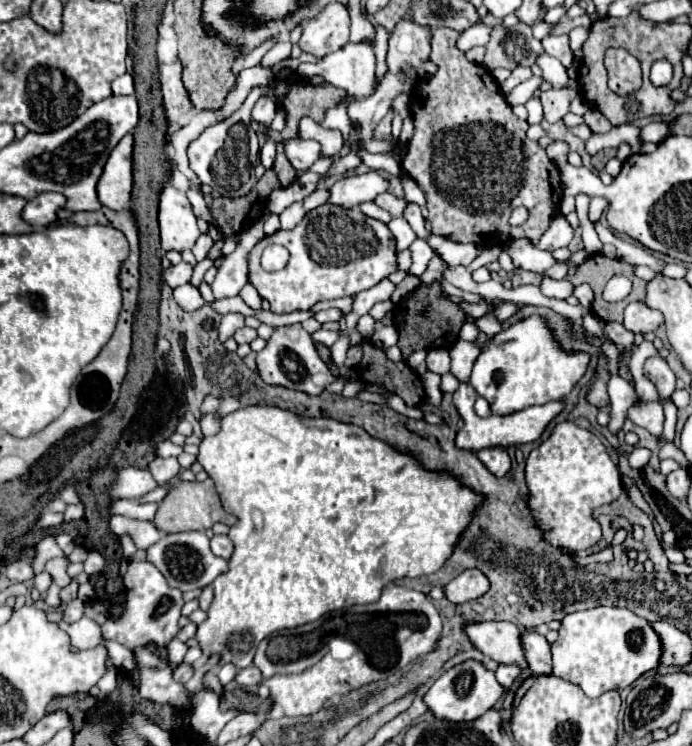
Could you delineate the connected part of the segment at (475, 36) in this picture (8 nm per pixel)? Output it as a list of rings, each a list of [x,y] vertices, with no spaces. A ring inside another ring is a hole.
[[[487,24],[471,26],[469,30],[465,30],[465,32],[459,36],[457,48],[459,48],[461,52],[467,52],[467,50],[471,50],[473,46],[485,46],[485,44],[489,42],[489,32],[491,32],[491,26],[487,26]]]

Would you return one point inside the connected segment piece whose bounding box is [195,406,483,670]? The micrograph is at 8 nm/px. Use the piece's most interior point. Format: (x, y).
(326, 515)

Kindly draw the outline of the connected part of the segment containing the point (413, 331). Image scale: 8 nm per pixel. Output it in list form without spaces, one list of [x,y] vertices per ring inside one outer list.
[[[417,288],[411,294],[411,298],[395,304],[395,308],[393,308],[393,324],[399,332],[399,344],[397,346],[401,348],[403,358],[413,354],[415,350],[429,350],[429,348],[441,348],[441,346],[451,348],[457,342],[459,328],[467,320],[465,312],[457,304],[451,304],[449,300],[445,300],[441,296],[435,296],[429,300],[425,296],[427,292],[429,292],[427,288]]]

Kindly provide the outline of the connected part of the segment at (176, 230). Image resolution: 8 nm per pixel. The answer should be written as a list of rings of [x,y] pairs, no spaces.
[[[165,186],[161,192],[159,228],[163,252],[191,250],[201,236],[187,196],[173,186]]]

